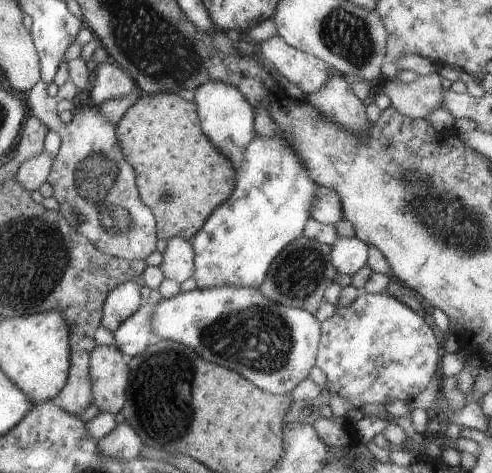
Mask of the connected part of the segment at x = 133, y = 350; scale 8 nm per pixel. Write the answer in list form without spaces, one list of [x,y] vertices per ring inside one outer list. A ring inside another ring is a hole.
[[[158,289],[153,290],[144,300],[140,310],[125,320],[114,333],[113,345],[126,356],[132,357],[142,354],[147,346],[154,344],[158,338],[152,330],[152,314],[156,306],[162,302]]]

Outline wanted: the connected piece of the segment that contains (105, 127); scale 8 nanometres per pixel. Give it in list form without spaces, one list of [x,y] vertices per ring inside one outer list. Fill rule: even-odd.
[[[41,80],[24,96],[30,116],[37,118],[46,124],[49,130],[54,130],[60,135],[61,147],[54,156],[53,165],[47,181],[54,189],[53,197],[59,204],[62,216],[70,222],[74,230],[78,230],[82,236],[102,252],[110,256],[130,261],[145,260],[156,250],[157,222],[152,210],[142,202],[136,186],[136,171],[124,160],[122,148],[118,144],[116,136],[116,124],[110,122],[106,116],[100,114],[99,107],[82,107],[74,111],[74,117],[70,122],[62,122],[60,119],[56,97],[50,96],[45,91],[46,85]]]

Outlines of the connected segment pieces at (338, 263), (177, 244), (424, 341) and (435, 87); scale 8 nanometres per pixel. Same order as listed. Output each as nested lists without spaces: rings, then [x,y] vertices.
[[[338,238],[332,246],[331,261],[338,274],[352,276],[368,262],[368,245],[361,239]]]
[[[178,237],[168,239],[159,267],[164,278],[171,278],[178,283],[192,278],[194,276],[194,248],[192,248],[192,243]]]
[[[361,292],[358,298],[350,304],[350,306],[337,305],[334,314],[324,322],[321,322],[321,337],[317,350],[316,366],[320,368],[326,374],[327,389],[330,394],[334,396],[340,396],[351,402],[351,404],[357,408],[366,408],[366,412],[378,412],[378,408],[385,408],[392,402],[402,402],[402,404],[409,405],[418,394],[421,394],[429,386],[432,378],[440,375],[439,362],[442,357],[442,345],[439,339],[438,333],[431,320],[426,318],[425,314],[417,313],[415,310],[408,308],[405,304],[402,304],[399,300],[396,300],[390,294],[384,293],[368,293]]]
[[[439,72],[418,75],[409,83],[388,79],[382,90],[394,110],[408,118],[424,119],[424,116],[444,106],[444,88]]]

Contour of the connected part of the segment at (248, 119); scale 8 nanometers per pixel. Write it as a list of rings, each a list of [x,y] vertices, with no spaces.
[[[206,82],[196,88],[194,96],[194,104],[196,104],[200,126],[204,136],[224,154],[224,158],[228,158],[234,166],[234,170],[240,172],[240,164],[244,160],[244,150],[246,146],[252,142],[252,138],[256,136],[254,128],[255,110],[252,105],[242,96],[238,88],[228,86],[224,82]]]

